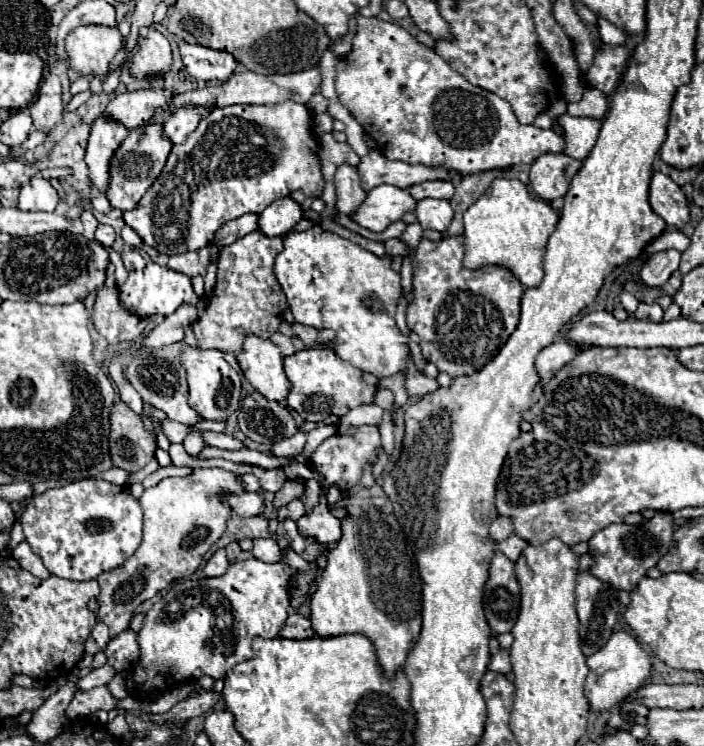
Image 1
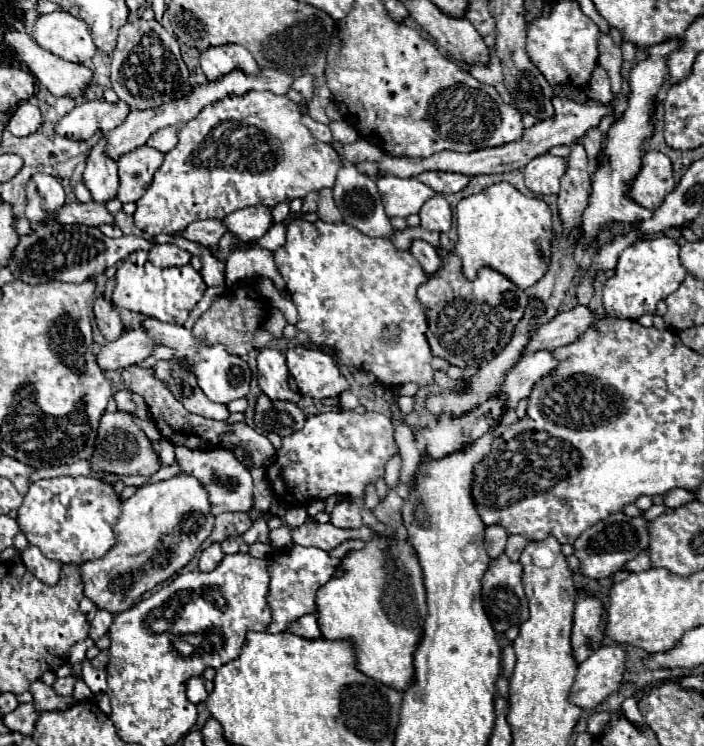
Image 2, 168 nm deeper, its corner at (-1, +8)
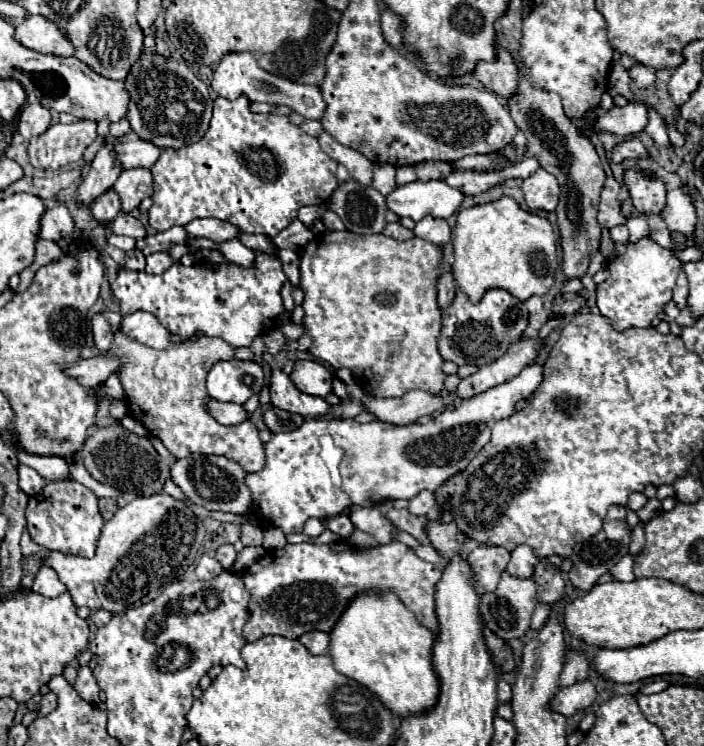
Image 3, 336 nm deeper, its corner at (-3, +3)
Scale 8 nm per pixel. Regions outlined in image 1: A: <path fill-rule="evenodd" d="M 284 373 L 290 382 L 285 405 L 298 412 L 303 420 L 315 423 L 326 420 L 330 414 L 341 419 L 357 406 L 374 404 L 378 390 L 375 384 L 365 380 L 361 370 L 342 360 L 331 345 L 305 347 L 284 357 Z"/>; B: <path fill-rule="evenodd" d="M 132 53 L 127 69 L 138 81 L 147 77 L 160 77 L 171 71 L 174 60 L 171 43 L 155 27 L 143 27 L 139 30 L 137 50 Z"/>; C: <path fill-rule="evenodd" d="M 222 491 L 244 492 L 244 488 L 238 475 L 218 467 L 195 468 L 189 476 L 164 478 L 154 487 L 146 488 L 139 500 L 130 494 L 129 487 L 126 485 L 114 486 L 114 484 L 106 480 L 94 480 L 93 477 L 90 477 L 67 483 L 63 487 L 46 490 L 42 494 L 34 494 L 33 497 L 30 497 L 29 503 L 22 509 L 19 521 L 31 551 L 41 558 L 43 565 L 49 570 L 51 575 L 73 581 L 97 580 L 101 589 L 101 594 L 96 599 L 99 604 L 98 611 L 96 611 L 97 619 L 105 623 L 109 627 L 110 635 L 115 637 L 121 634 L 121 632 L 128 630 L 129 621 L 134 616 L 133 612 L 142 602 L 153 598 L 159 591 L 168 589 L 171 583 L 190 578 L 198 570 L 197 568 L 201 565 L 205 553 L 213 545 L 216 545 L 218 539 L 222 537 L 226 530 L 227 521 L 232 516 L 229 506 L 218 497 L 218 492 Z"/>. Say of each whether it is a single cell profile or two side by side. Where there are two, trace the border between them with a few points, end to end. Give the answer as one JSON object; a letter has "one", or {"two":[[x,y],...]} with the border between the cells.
{"A":"one","B":"one","C":{"two":[[138,500],[142,513],[141,537],[138,546],[119,565],[103,571],[95,578]]}}

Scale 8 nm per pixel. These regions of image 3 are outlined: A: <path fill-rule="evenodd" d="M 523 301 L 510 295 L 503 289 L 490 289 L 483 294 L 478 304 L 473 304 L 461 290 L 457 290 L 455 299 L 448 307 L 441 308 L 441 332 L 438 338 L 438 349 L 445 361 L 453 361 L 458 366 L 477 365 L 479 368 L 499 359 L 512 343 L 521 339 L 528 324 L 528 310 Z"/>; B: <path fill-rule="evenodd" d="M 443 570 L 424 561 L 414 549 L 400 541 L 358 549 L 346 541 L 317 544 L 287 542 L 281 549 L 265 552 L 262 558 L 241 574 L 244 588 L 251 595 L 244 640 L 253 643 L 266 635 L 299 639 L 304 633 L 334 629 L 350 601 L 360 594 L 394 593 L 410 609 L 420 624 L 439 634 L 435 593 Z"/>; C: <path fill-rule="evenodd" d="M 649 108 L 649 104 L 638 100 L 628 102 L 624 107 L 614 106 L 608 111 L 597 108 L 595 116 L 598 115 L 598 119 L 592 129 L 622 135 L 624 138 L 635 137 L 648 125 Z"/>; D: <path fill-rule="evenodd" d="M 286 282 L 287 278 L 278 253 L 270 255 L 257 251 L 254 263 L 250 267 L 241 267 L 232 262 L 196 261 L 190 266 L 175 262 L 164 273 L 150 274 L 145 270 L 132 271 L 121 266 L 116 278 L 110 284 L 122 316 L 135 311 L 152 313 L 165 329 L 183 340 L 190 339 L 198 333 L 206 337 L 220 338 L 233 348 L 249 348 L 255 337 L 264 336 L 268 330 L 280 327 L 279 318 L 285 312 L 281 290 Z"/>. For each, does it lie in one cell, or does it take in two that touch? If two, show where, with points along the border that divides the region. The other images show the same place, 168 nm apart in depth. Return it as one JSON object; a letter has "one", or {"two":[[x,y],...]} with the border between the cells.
{"A":"one","B":"one","C":"one","D":"one"}

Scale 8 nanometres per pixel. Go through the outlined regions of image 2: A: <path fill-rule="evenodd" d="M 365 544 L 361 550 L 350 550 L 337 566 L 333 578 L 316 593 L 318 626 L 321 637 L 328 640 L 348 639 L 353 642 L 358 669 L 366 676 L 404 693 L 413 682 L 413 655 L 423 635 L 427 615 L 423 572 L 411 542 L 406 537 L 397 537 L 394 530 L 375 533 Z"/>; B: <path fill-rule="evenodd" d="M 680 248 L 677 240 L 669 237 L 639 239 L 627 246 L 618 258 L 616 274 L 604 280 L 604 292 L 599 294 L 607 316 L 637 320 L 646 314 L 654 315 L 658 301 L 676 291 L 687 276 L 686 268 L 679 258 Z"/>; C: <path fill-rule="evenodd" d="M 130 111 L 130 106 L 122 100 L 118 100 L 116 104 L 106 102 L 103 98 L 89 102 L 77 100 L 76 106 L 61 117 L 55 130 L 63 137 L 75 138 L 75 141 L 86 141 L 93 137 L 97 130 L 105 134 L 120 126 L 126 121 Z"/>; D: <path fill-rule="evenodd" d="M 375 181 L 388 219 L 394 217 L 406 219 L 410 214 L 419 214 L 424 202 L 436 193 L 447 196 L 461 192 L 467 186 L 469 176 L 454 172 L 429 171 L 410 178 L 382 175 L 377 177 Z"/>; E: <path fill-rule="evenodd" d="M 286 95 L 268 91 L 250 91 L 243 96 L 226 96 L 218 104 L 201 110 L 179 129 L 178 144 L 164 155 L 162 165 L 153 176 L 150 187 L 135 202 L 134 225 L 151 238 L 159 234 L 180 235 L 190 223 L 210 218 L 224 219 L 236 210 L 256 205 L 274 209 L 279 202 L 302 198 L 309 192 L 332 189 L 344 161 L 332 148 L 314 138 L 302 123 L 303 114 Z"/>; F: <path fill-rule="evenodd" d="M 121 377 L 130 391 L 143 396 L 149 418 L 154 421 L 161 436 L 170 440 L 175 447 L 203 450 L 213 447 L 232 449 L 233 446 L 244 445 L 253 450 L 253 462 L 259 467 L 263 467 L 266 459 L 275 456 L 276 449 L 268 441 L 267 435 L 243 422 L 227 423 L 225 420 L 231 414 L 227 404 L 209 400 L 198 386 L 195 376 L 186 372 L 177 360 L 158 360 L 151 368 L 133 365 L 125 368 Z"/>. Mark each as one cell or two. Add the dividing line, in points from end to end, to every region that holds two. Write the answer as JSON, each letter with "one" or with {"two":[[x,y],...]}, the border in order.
{"A":"one","B":"one","C":"one","D":{"two":[[415,176],[426,184],[437,192]]},"E":"one","F":{"two":[[151,368],[152,374],[191,413],[224,421]]}}

